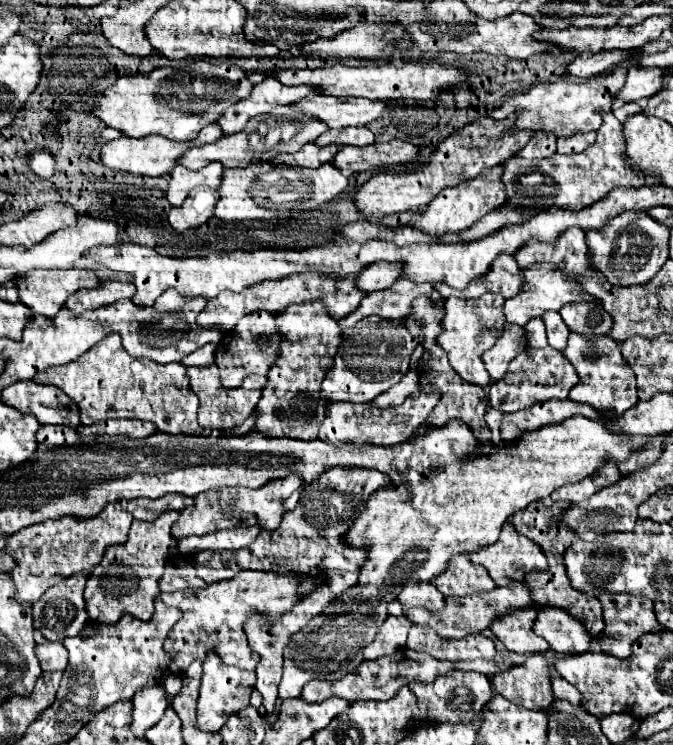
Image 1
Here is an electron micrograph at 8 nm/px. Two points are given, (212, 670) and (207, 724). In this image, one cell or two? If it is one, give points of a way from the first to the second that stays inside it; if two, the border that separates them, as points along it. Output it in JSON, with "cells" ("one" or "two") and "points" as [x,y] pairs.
{"cells":"one","points":[[217,695],[210,714]]}

